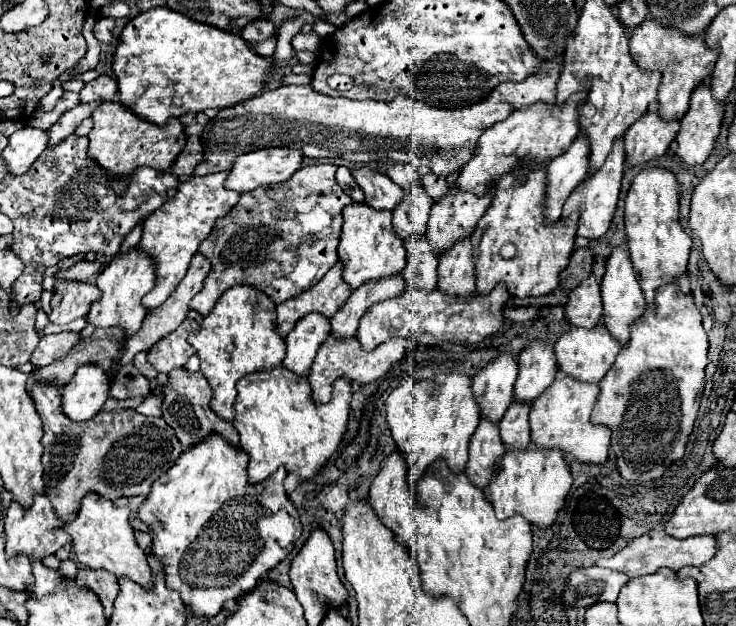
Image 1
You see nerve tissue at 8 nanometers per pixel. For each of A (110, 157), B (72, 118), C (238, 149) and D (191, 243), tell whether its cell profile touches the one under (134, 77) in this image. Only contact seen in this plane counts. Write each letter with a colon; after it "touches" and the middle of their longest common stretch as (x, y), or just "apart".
A: touches (143, 117)
B: apart
C: touches (240, 101)
D: apart

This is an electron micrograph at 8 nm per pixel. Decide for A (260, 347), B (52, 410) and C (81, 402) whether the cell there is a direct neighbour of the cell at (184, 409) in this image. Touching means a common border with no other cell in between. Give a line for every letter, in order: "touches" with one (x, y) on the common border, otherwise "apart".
A: touches (211, 398)
B: touches (173, 431)
C: apart

